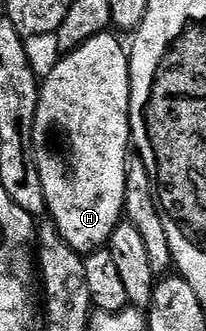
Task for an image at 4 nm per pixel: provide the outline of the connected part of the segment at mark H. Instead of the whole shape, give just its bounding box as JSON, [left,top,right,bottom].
[32,33,132,253]

